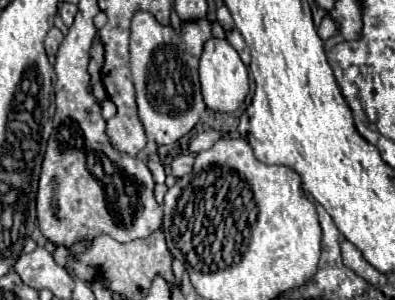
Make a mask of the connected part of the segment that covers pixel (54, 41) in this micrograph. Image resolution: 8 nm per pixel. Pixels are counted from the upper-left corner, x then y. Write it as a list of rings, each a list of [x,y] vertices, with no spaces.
[[[53,26],[53,28],[49,30],[47,38],[45,38],[45,50],[47,50],[47,56],[49,56],[49,60],[51,60],[51,62],[53,62],[55,54],[57,54],[57,48],[59,48],[61,40],[63,40],[63,34],[61,34],[61,30]]]

